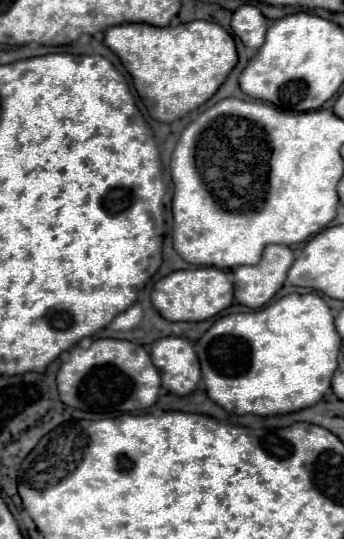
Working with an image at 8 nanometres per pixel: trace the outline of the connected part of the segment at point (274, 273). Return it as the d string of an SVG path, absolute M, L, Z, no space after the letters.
M269 244L263 250L259 264L235 268L233 272L235 300L249 308L265 306L283 286L291 262L293 252L289 246Z

